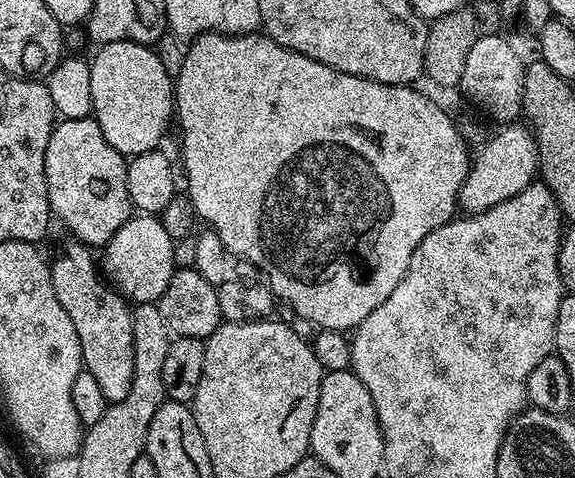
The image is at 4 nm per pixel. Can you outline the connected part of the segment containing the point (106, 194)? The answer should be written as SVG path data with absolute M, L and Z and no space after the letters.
M93 117L85 119L64 119L56 122L51 130L49 145L45 149L45 181L47 196L51 206L51 214L59 219L72 231L74 238L80 243L87 244L92 249L103 249L113 238L127 219L133 215L129 185L125 185L127 159L109 141L105 141L105 133L101 133L101 125Z

